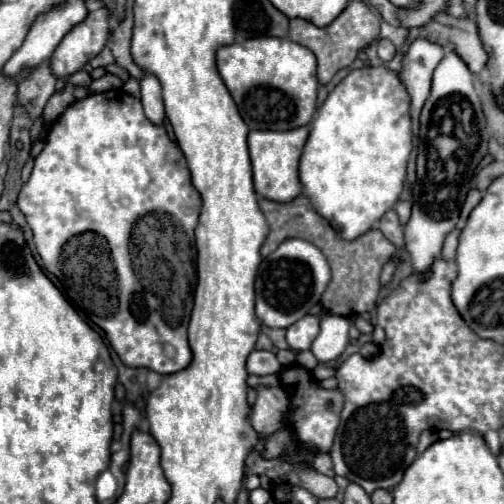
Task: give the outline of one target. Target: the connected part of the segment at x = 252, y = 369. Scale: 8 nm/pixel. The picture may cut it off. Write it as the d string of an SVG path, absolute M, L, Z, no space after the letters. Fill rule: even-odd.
M253 350L247 358L247 372L255 376L267 376L277 374L281 370L281 364L277 356L269 350Z

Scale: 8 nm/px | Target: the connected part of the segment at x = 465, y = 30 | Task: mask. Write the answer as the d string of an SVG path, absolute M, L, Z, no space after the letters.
M439 12L423 26L423 38L451 48L473 74L485 68L487 56L481 48L481 38L473 18L455 18L447 12Z

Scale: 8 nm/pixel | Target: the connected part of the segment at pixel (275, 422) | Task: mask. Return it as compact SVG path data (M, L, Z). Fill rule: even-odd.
M257 386L257 400L251 406L249 422L261 436L269 436L285 426L283 414L289 408L289 398L281 386Z

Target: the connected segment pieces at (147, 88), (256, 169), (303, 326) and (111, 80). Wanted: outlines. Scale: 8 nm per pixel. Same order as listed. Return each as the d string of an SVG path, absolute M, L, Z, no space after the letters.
M145 74L141 78L141 102L147 118L155 124L163 124L165 120L165 106L161 100L161 84L155 74Z
M301 126L287 132L275 132L275 130L251 130L247 144L249 144L249 156L253 166L253 186L255 192L267 200L275 202L289 202L299 196L301 182L297 176L297 164L301 156L301 148L305 146L305 140L309 136L309 128Z
M307 314L287 328L287 342L293 350L309 350L311 342L319 334L319 316Z
M107 73L103 77L93 80L89 89L91 93L104 92L111 88L121 88L123 86L122 80L114 74Z

